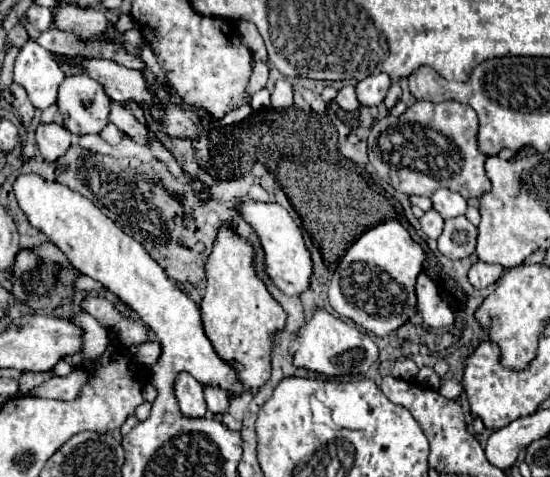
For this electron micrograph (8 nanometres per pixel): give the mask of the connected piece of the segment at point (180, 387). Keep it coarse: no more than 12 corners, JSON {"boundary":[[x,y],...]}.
{"boundary":[[189,373],[177,377],[174,392],[187,417],[207,413],[203,387]]}

